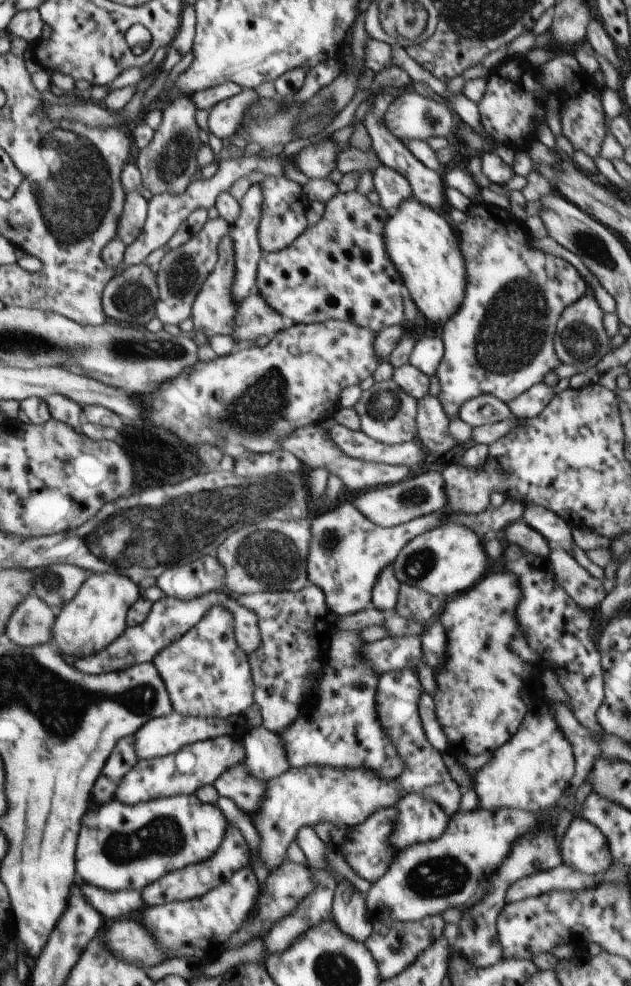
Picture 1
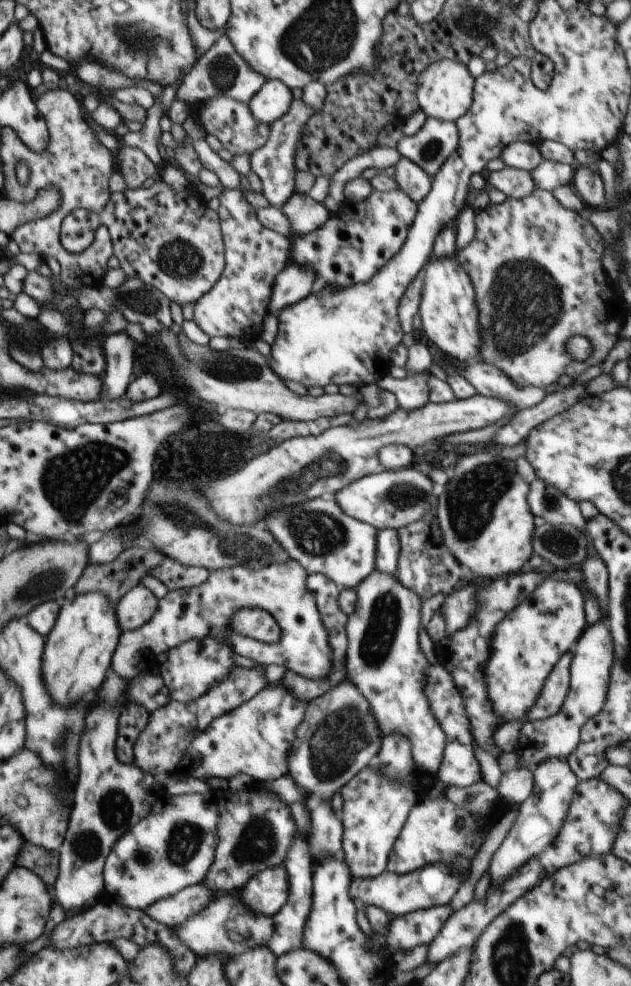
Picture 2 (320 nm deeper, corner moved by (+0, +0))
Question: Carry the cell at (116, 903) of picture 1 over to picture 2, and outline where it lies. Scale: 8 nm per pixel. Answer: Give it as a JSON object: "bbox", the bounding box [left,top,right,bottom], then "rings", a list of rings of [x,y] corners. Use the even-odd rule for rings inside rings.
{"bbox":[143,884,214,926],"rings":[[[196,884],[182,892],[176,892],[174,896],[166,896],[150,904],[143,911],[154,922],[160,922],[166,926],[178,926],[178,924],[184,924],[190,916],[202,912],[212,898],[214,898],[214,892],[210,888],[206,888],[204,884]]]}

